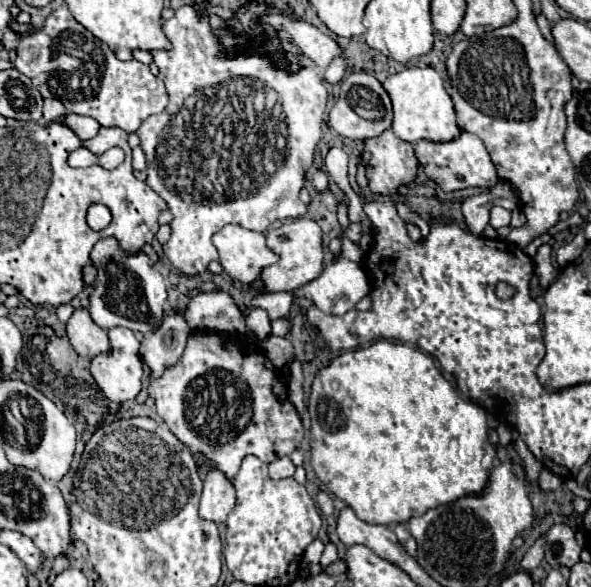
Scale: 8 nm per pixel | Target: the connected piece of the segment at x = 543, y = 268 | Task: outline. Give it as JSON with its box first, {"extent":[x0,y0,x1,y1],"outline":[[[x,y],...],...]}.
{"extent":[534,245,558,287],"outline":[[[540,245],[534,255],[534,265],[536,265],[536,273],[540,275],[542,287],[548,287],[558,277],[558,271],[554,271],[554,267],[550,263],[550,251],[552,251],[550,245]]]}

